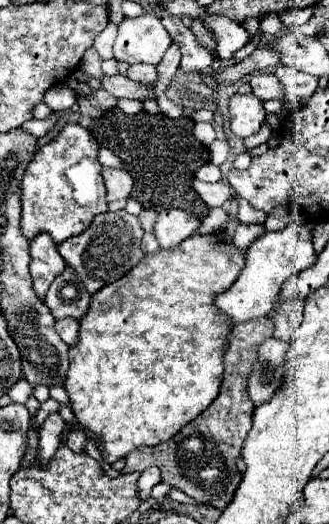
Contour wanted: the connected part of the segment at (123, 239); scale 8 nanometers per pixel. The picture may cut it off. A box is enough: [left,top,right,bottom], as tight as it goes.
[57,211,145,293]

